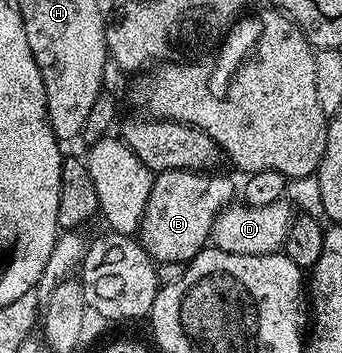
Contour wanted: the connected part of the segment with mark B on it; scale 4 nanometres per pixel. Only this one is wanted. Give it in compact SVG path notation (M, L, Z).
M181 168L171 172L159 172L155 175L152 194L148 194L148 206L144 206L142 225L138 227L136 233L142 248L148 253L151 260L159 265L179 264L179 266L182 266L193 260L196 253L201 252L211 243L210 231L216 222L216 218L236 196L236 184L234 188L233 182L228 177L217 176L218 174L214 170L205 172Z

